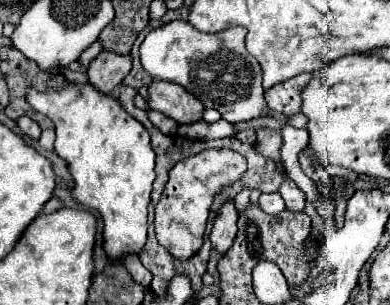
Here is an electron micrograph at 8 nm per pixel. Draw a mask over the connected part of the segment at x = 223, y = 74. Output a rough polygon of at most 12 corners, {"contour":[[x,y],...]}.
{"contour":[[175,20],[139,52],[223,120],[269,116],[247,28]]}

